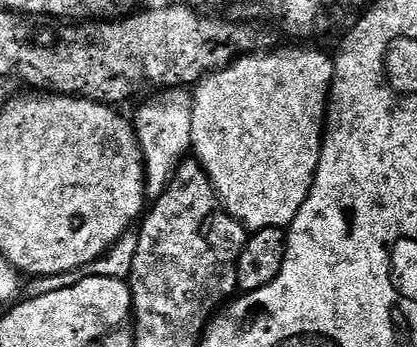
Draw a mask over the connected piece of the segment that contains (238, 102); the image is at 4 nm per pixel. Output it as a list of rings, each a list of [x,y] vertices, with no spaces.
[[[280,51],[277,55],[260,55],[261,53],[249,53],[227,67],[221,67],[213,71],[211,75],[205,75],[199,83],[195,84],[192,101],[192,145],[194,158],[204,172],[210,177],[210,181],[216,190],[216,196],[224,204],[224,210],[228,211],[249,232],[279,227],[287,229],[291,227],[298,209],[306,201],[306,197],[312,188],[312,182],[316,176],[316,170],[320,164],[320,150],[324,144],[324,132],[326,130],[326,116],[330,102],[332,89],[333,60],[328,59],[320,51]]]

